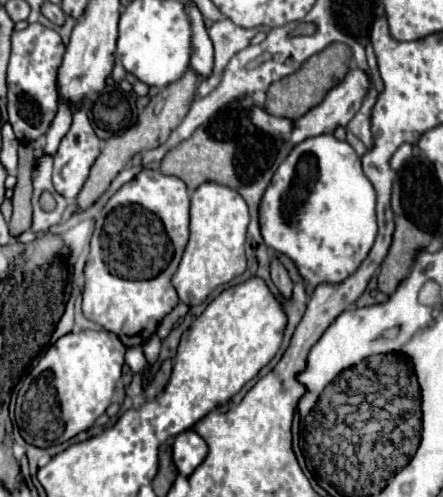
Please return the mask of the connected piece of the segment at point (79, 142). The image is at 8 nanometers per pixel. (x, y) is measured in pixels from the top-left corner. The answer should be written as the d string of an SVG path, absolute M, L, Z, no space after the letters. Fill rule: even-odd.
M83 103L75 113L73 113L73 123L69 133L61 139L57 153L53 155L53 185L59 195L65 199L75 199L83 187L83 183L89 177L89 169L95 163L95 159L101 153L101 139L93 133L93 127L89 125L87 117L87 103Z

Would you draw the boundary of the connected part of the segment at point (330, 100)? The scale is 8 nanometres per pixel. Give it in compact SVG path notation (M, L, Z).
M357 67L349 69L347 77L327 93L327 97L323 99L321 105L313 107L301 119L293 121L293 129L291 129L291 137L287 139L287 145L297 145L297 143L301 143L309 137L323 135L323 133L333 133L337 127L345 127L353 119L353 115L359 111L365 93L367 93L367 75L363 71L359 71Z

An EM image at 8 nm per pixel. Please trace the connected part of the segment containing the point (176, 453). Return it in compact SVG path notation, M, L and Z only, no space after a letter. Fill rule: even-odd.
M183 431L175 437L173 443L173 463L179 475L189 477L195 467L205 459L207 443L195 431Z

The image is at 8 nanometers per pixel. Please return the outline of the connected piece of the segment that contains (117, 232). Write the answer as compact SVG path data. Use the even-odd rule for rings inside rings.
M141 169L129 183L125 183L103 207L105 223L101 229L101 249L93 247L85 265L83 285L83 315L103 329L115 333L125 347L143 345L155 331L161 319L179 303L171 277L179 267L187 239L189 239L189 193L181 179L163 175L161 171Z

